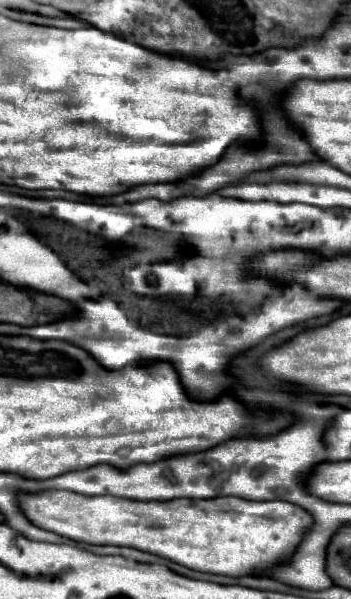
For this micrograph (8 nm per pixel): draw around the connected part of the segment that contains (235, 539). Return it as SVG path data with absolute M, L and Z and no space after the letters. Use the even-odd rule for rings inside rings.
M68 491L20 493L18 505L36 527L66 539L90 545L134 547L160 555L194 571L230 577L252 575L274 563L286 561L310 527L310 515L286 501L246 501L238 497L216 497L204 501L132 501L118 497L84 497Z

